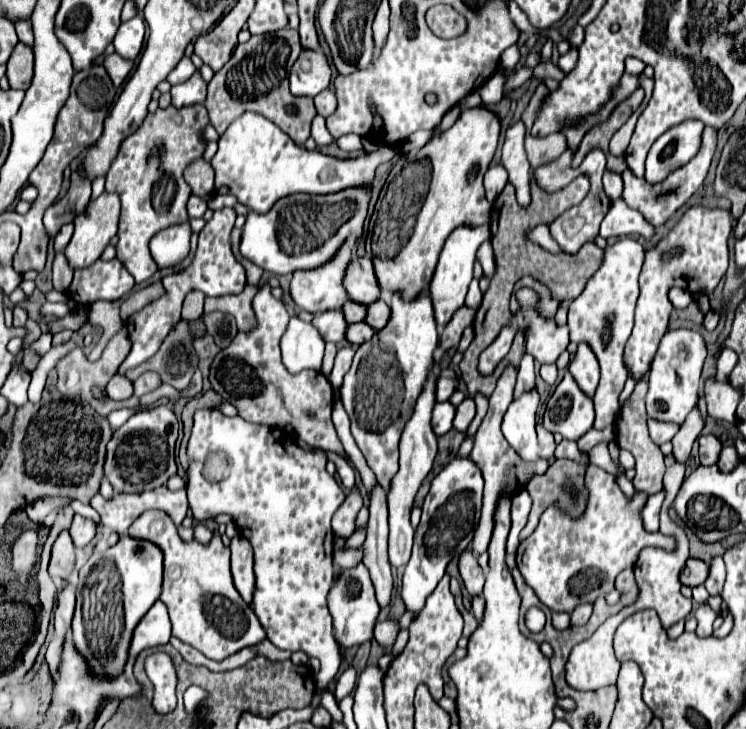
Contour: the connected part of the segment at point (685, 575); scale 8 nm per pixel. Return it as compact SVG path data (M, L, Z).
M688 558L686 566L680 572L680 582L684 586L694 588L694 586L702 584L702 580L706 580L706 572L708 572L708 564L706 562L696 560L696 558Z

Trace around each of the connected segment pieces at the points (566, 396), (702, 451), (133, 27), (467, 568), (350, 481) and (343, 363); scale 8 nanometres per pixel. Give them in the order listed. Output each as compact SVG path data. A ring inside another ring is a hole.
M570 372L564 374L554 394L546 404L542 426L552 434L562 434L568 440L578 440L594 424L592 398L586 396Z
M708 435L698 438L699 450L698 450L698 462L702 466L710 466L710 464L716 464L716 456L720 454L720 440L716 436L709 437Z
M134 16L132 20L124 22L114 36L116 52L120 52L120 56L134 60L142 48L144 32L146 32L146 22L142 16Z
M470 550L460 552L460 556L458 556L458 570L460 570L462 582L464 582L464 588L468 590L468 594L470 596L478 596L482 592L482 588L484 588L484 572L478 566L478 562L472 556Z
M325 452L328 460L333 461L336 465L337 474L344 488L351 489L355 485L355 470L351 464L341 456L333 452Z
M346 344L346 346L342 346L342 348L338 350L338 356L336 356L332 374L330 374L330 378L328 378L328 380L332 382L334 388L340 388L344 374L350 370L350 364L352 364L353 357L354 346L350 346L350 344Z

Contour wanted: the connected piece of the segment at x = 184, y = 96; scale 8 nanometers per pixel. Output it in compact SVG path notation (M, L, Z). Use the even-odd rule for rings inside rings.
M198 72L194 76L178 86L172 86L172 106L182 108L182 106L192 106L192 104L202 104L206 96L206 82L200 78Z

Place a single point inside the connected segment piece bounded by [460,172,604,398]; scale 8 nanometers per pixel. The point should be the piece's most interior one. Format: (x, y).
(566, 276)

